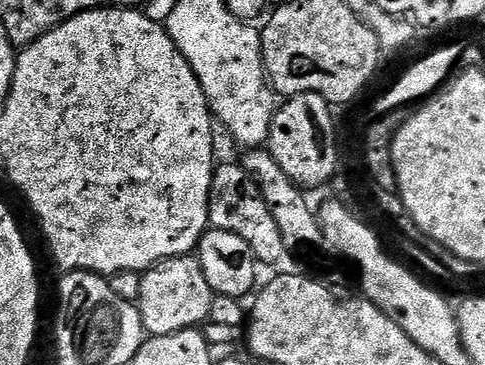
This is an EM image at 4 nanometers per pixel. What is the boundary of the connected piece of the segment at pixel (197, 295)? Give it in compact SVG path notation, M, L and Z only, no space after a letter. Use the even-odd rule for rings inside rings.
M194 255L174 256L146 269L141 275L137 301L143 331L148 337L177 334L186 328L199 328L210 317L215 293L205 282L205 270Z

